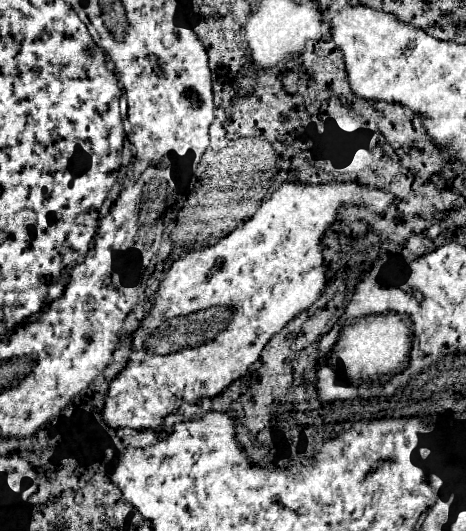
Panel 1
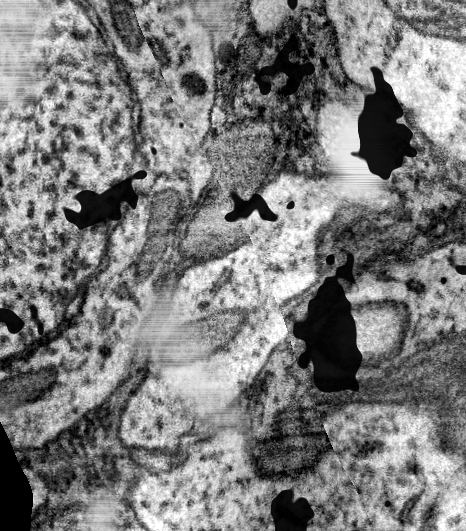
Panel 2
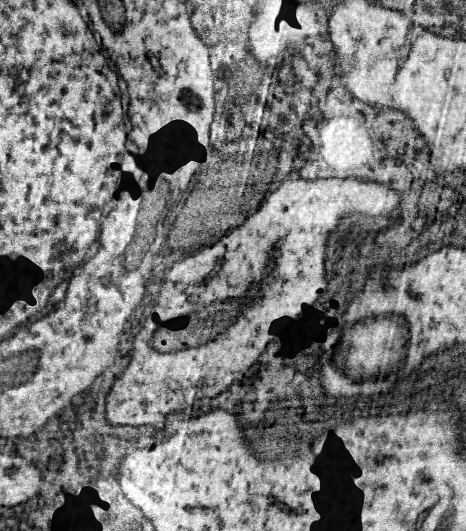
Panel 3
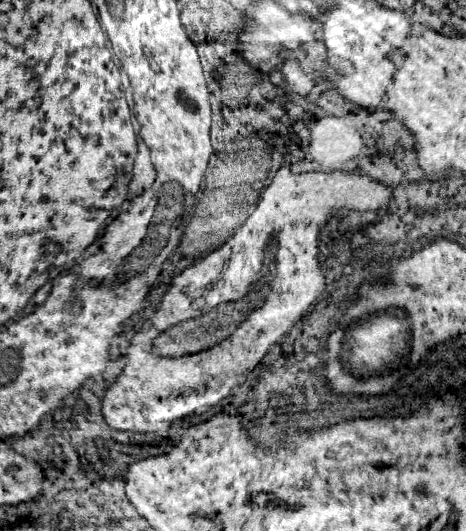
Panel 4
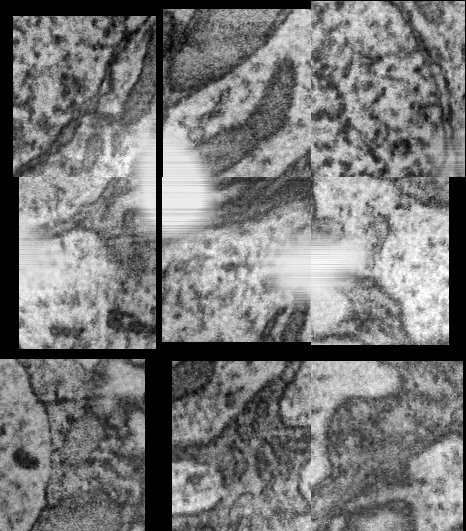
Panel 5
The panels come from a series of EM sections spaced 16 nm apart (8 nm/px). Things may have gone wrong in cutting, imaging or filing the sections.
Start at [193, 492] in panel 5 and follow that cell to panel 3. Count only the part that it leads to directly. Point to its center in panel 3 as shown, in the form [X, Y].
[1, 480]

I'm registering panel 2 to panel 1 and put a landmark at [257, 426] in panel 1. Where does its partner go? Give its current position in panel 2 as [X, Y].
[265, 438]

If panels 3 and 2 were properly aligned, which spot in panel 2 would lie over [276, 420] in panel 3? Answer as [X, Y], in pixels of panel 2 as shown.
[282, 431]

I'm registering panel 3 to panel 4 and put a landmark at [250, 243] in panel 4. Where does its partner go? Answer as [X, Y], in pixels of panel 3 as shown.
[249, 244]

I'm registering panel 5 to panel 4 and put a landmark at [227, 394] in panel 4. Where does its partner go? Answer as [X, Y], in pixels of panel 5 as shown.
[80, 209]

